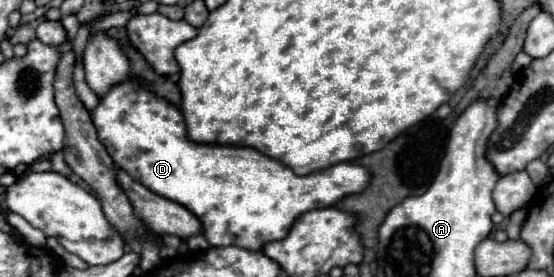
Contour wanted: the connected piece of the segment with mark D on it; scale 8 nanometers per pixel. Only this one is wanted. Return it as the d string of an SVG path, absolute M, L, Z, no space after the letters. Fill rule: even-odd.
M131 72L127 80L111 86L107 96L99 98L99 104L93 110L93 124L97 128L99 140L115 164L155 194L161 194L163 198L189 208L203 222L205 238L215 248L239 246L251 252L259 252L269 242L285 240L301 214L315 208L335 206L351 194L361 194L371 182L371 170L353 162L343 162L341 166L331 166L329 170L321 170L309 176L297 176L289 166L263 156L253 148L195 144L185 134L185 122L179 108L155 94L149 84L135 72Z

